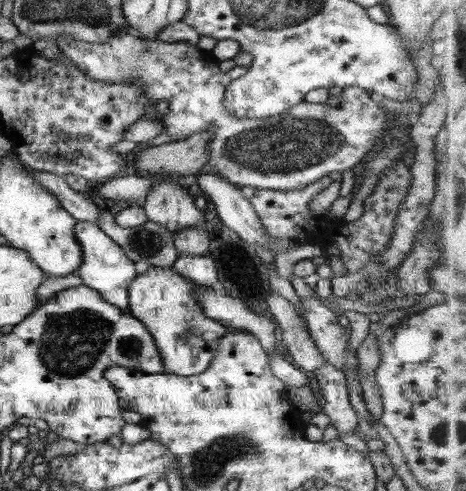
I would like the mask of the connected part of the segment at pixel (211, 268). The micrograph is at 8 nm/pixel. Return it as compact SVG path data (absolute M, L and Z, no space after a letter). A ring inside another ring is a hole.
M178 254L176 262L172 266L181 275L192 279L199 286L212 286L217 282L215 263L208 254L202 256Z

